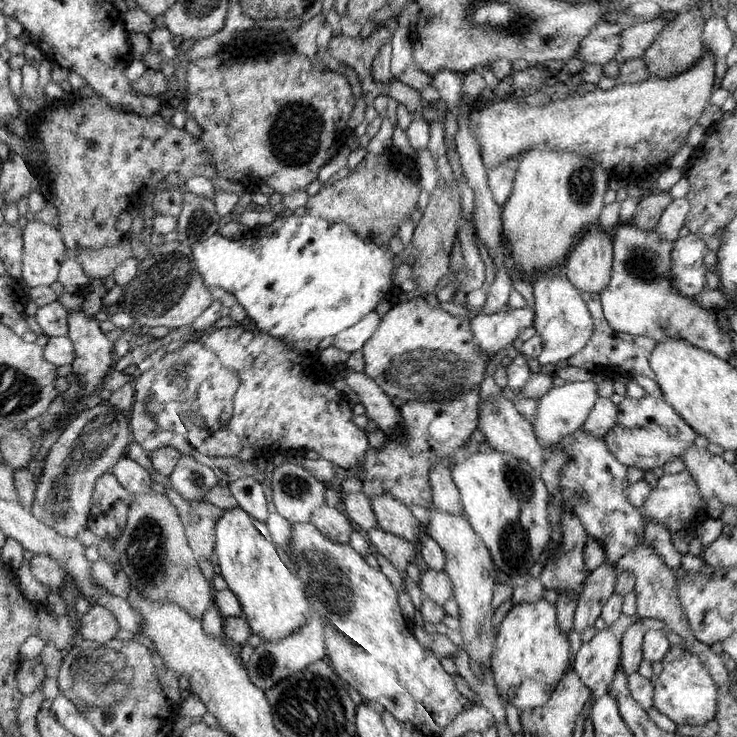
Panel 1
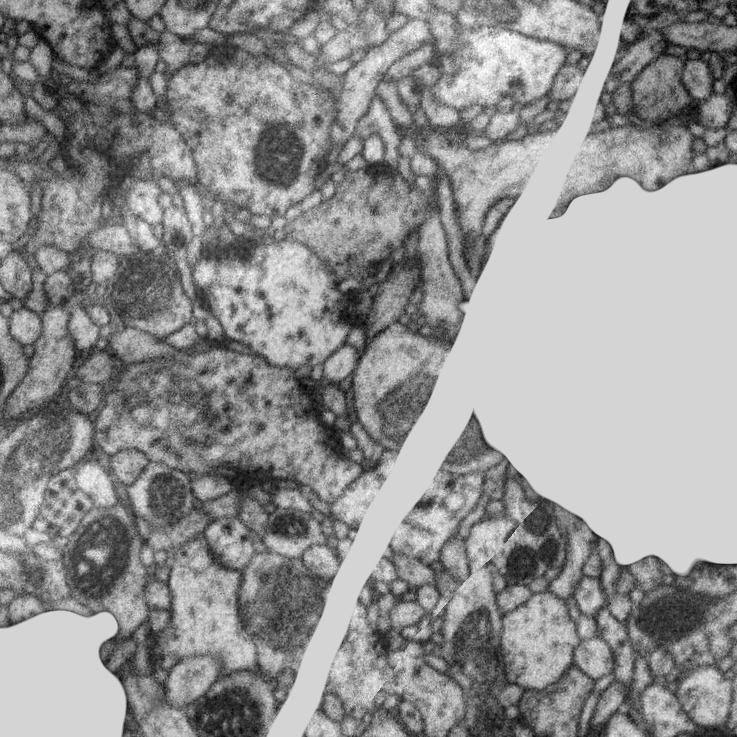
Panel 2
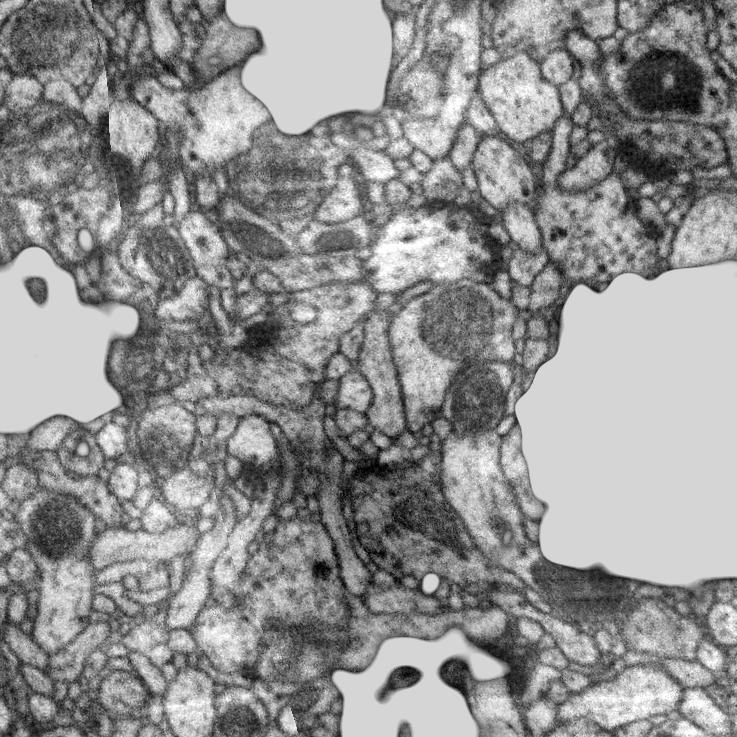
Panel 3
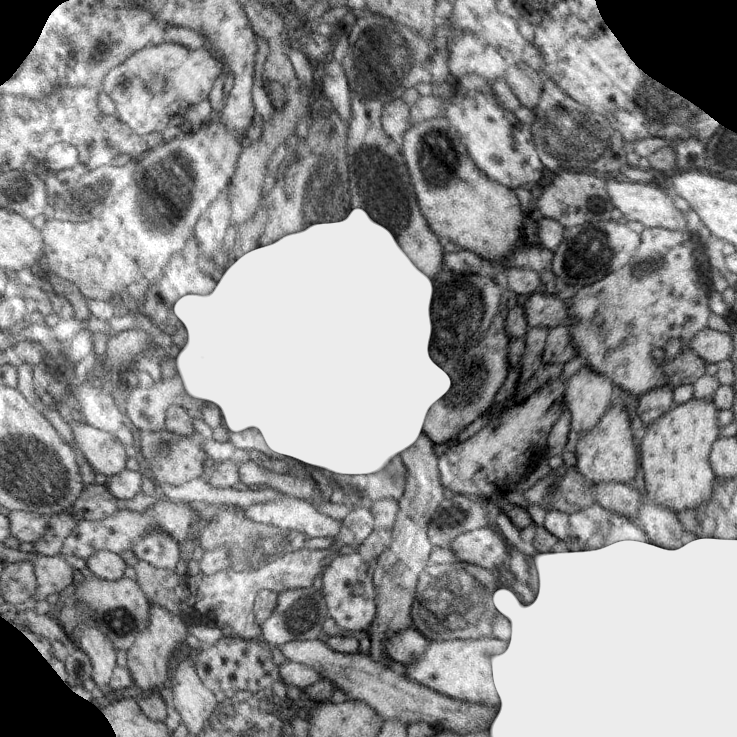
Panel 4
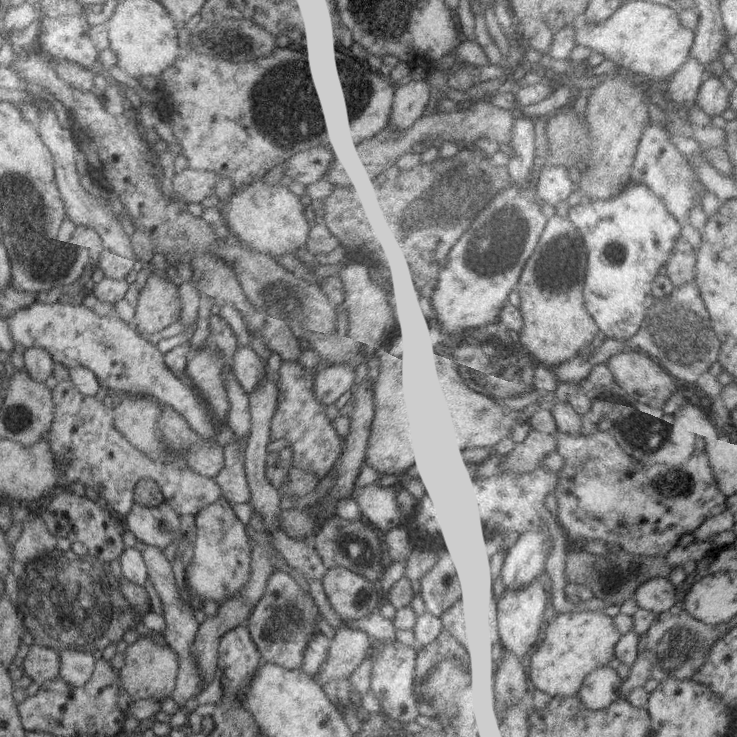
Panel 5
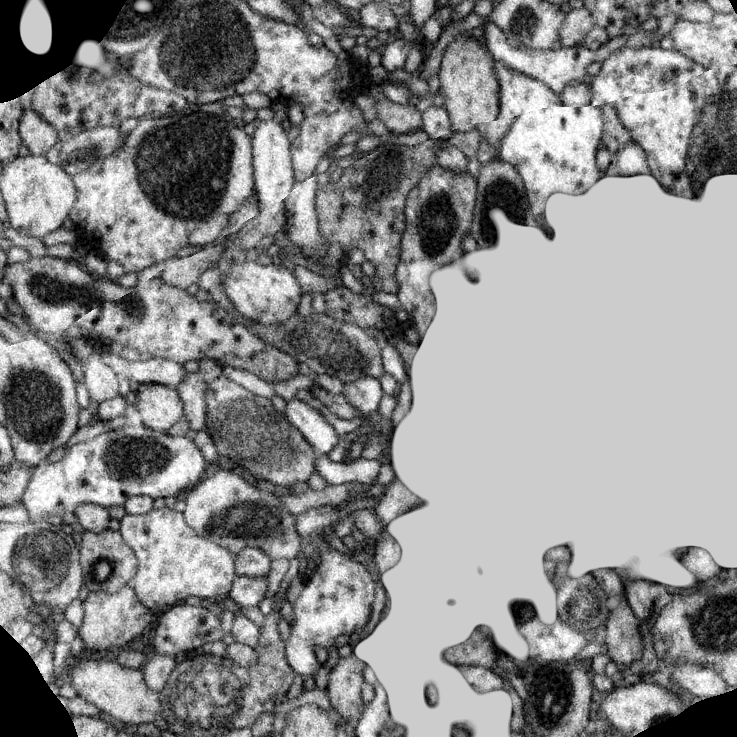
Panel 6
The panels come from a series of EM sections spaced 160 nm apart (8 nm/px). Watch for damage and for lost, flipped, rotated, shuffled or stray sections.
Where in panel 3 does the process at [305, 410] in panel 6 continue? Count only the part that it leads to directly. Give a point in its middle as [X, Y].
[254, 443]

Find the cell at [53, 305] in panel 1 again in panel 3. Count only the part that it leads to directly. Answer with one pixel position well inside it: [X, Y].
[21, 482]

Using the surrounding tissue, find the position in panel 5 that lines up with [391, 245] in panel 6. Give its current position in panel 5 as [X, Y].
[440, 253]

